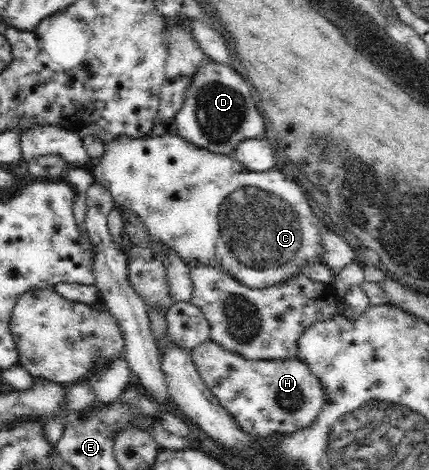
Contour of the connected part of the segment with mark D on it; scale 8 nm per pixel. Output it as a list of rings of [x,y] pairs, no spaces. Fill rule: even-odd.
[[[208,59],[199,66],[192,82],[186,89],[182,108],[176,114],[174,121],[177,133],[182,139],[216,154],[232,155],[232,152],[237,149],[238,143],[265,134],[264,118],[260,114],[260,110],[256,108],[250,86],[240,76],[240,70],[224,63],[215,63],[212,59]]]

